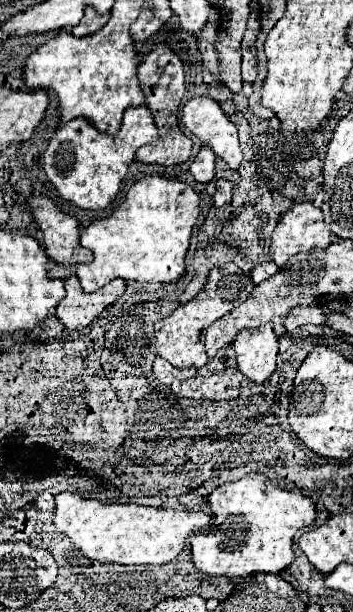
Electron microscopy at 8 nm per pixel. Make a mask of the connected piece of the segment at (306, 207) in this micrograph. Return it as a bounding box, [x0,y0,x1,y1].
[271,203,331,267]

